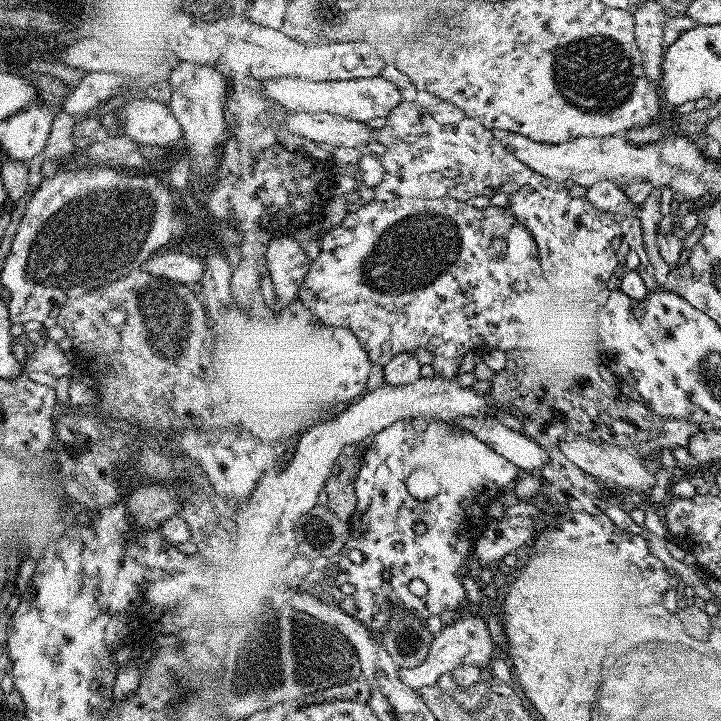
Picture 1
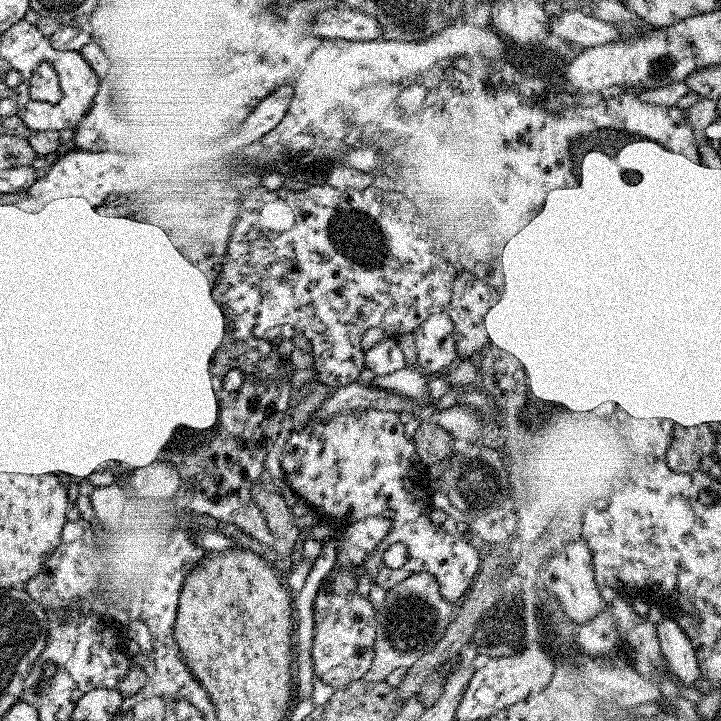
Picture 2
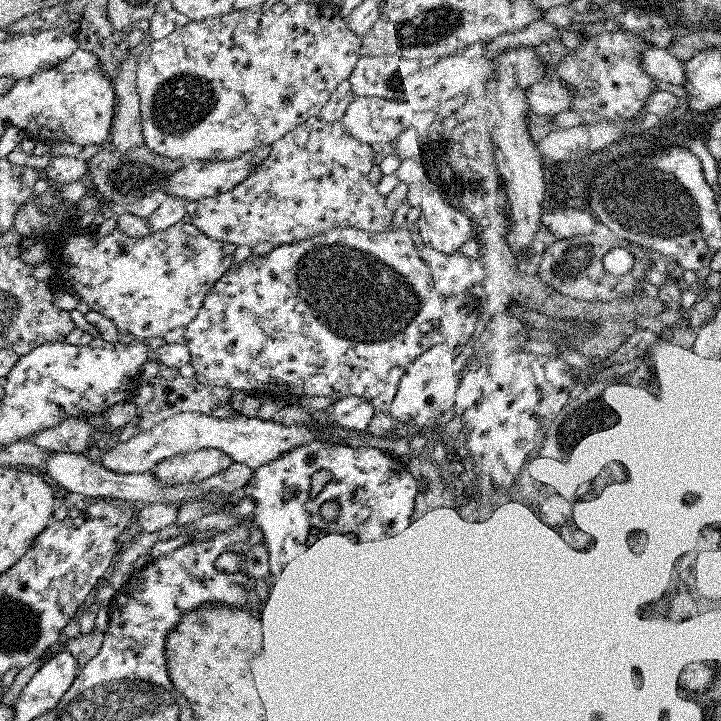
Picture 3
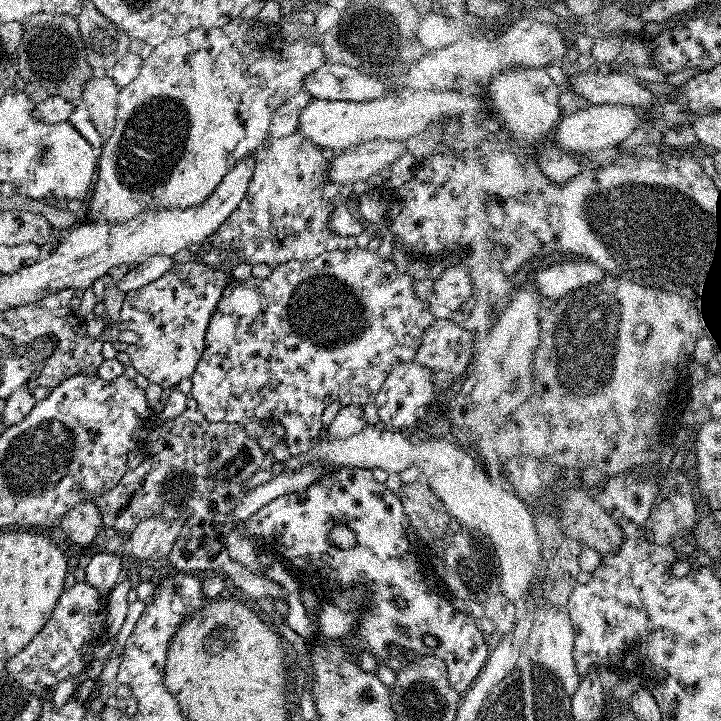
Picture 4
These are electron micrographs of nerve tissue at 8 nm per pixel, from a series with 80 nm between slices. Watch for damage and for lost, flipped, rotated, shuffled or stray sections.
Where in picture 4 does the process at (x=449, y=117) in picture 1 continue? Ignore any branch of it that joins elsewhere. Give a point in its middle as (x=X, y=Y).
(x=284, y=120)

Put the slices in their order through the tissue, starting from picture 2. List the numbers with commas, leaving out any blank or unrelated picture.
2, 4, 1, 3

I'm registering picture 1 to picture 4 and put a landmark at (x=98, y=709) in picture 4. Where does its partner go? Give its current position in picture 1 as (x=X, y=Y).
(x=704, y=608)

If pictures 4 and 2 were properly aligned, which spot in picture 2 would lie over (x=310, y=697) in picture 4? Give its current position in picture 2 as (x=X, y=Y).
(x=319, y=658)

